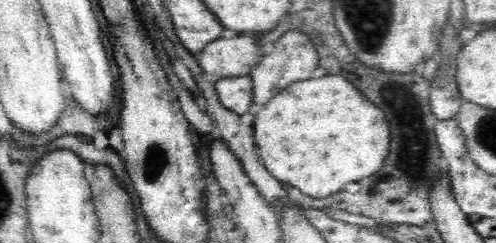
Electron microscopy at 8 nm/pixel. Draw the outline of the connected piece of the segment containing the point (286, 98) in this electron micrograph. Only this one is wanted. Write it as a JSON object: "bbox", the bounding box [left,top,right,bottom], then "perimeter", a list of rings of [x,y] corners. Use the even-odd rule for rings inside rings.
{"bbox":[251,76,390,198],"perimeter":[[[326,76],[296,82],[282,90],[272,102],[258,110],[256,120],[251,124],[254,129],[254,142],[260,150],[264,166],[284,182],[300,188],[304,194],[314,198],[324,198],[344,190],[348,182],[372,176],[384,166],[390,152],[390,128],[384,120],[384,112],[368,102],[344,76]]]}

